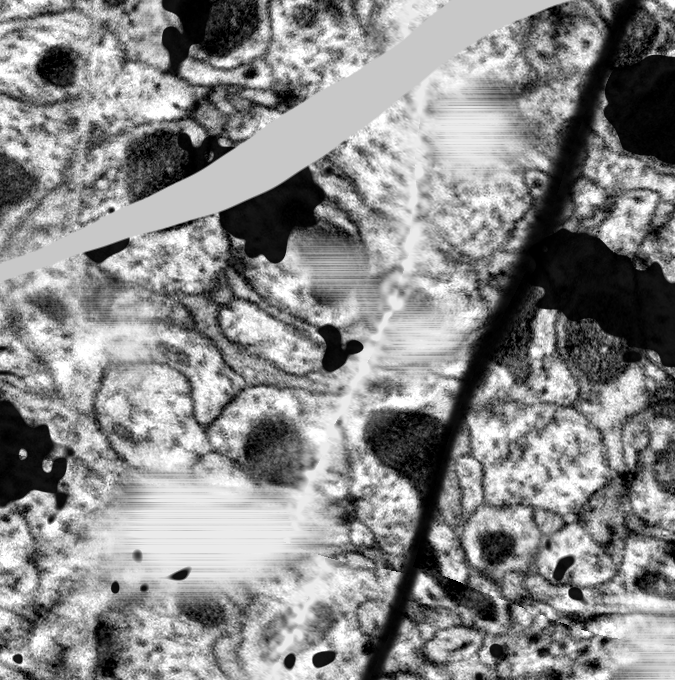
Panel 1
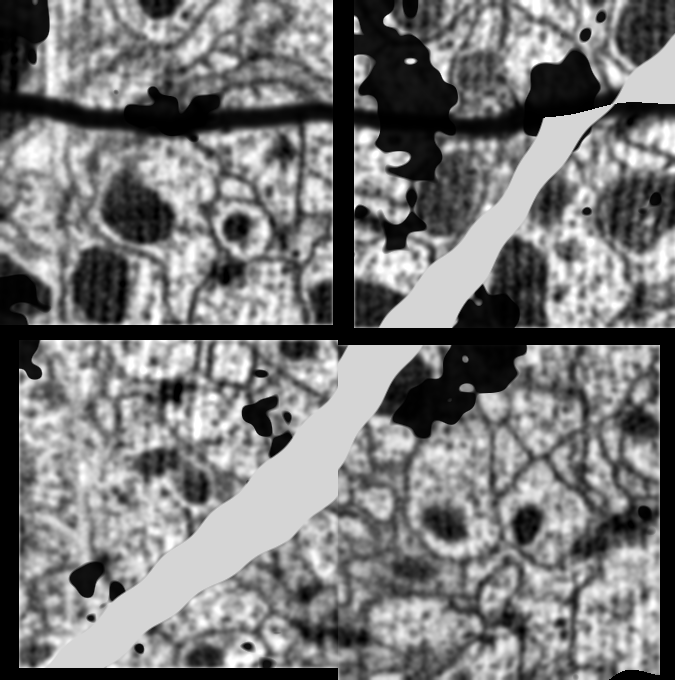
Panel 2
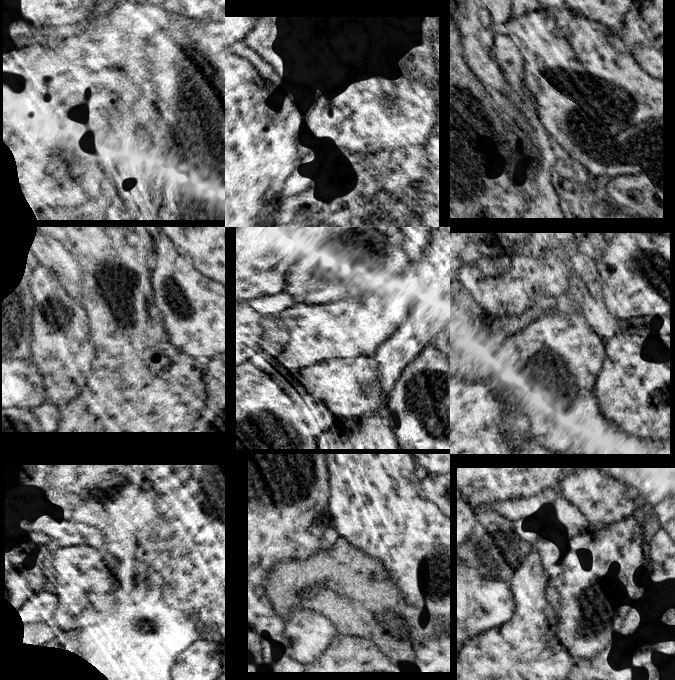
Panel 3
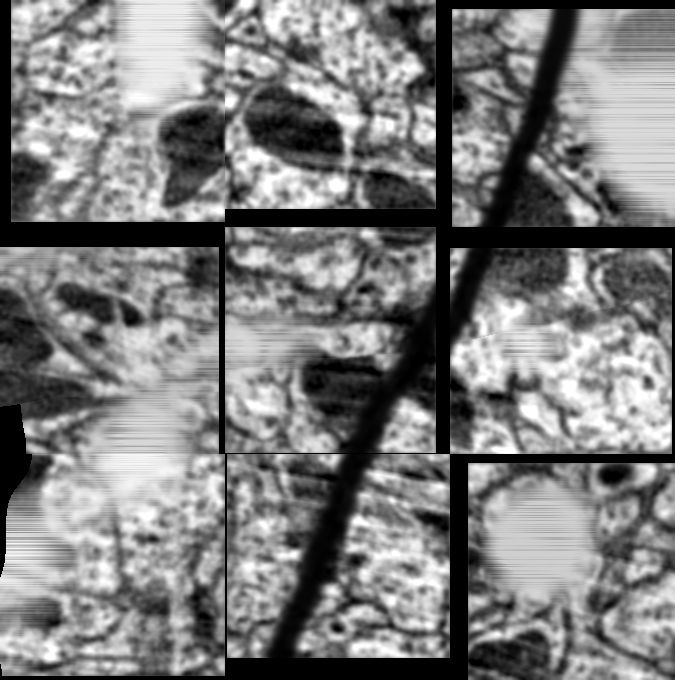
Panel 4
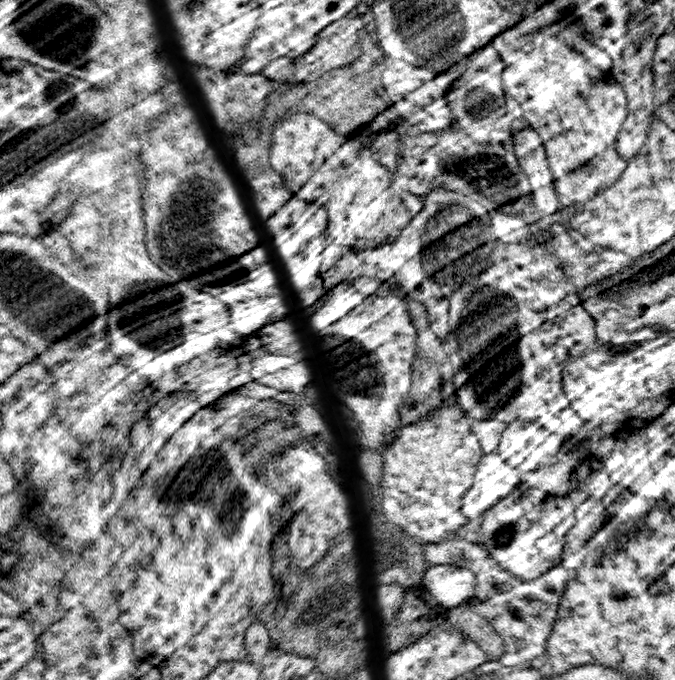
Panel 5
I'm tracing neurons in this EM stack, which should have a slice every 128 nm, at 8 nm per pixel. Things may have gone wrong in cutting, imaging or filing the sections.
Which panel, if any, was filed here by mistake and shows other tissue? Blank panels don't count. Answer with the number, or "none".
none

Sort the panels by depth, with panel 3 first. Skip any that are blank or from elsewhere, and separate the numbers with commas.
3, 5, 2, 1, 4

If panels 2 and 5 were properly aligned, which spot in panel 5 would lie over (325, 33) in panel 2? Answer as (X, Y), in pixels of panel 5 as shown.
(361, 55)

